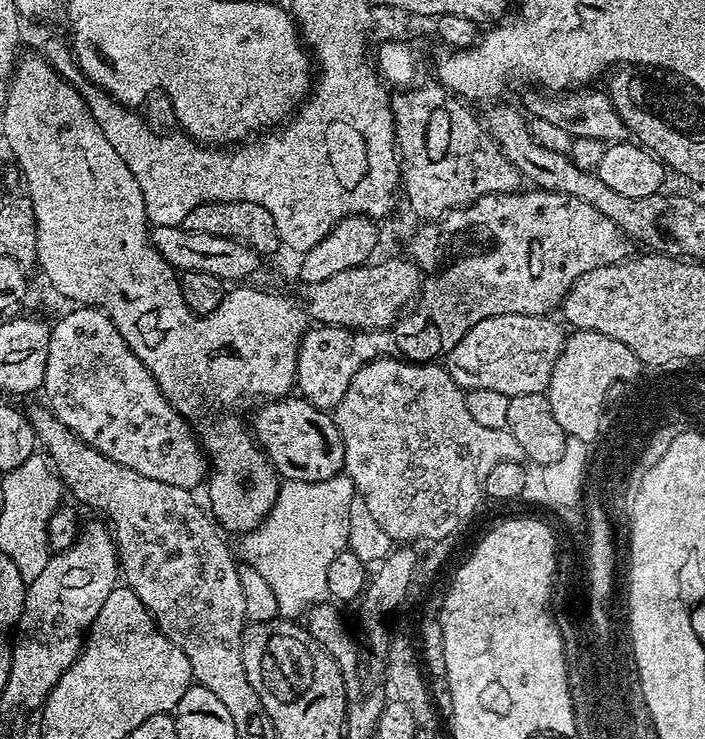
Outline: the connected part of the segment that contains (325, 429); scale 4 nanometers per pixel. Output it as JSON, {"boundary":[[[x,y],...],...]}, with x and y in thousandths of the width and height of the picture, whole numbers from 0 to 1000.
{"boundary":[[[410,533],[370,545],[355,579],[365,601],[380,614],[404,651],[445,654],[488,639],[488,599],[475,567],[461,553],[447,552],[424,533]]]}

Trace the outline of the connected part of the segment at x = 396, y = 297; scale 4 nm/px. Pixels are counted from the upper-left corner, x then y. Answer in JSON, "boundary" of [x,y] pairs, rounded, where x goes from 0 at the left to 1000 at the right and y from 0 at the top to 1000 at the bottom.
{"boundary":[[[562,346],[557,352],[539,352],[535,357],[530,357],[532,355],[511,357],[505,363],[471,371],[461,380],[435,386],[430,391],[433,394],[431,406],[428,405],[430,415],[438,429],[454,441],[506,447],[555,444],[574,418],[591,405],[599,388],[597,359],[583,349],[569,346]]]}

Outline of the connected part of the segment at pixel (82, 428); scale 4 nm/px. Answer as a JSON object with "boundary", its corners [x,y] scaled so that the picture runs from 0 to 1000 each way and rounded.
{"boundary":[[[129,414],[99,419],[74,438],[60,526],[67,551],[106,590],[148,618],[221,652],[277,664],[277,659],[294,645],[295,621],[271,572],[228,533],[221,514],[184,474],[152,424]]]}

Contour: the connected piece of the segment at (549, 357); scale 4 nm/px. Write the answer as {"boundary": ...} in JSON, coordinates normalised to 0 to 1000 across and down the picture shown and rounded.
{"boundary":[[[701,425],[695,430],[684,430],[684,436],[674,438],[654,460],[647,461],[645,468],[635,472],[633,497],[638,512],[660,528],[708,528],[719,536],[776,532],[786,493],[797,479],[803,459],[801,440],[793,432],[783,432],[789,430],[757,425]]]}

